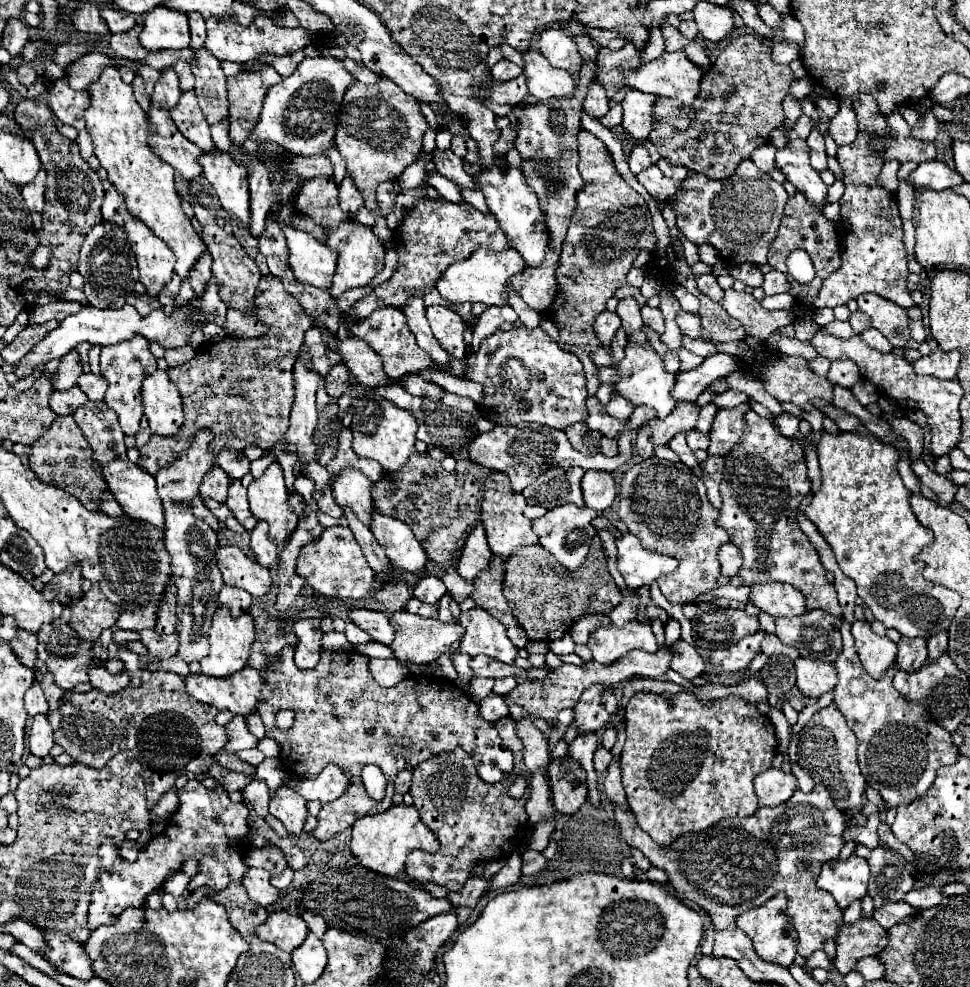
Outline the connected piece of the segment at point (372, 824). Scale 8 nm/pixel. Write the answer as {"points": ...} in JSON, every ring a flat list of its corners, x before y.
{"points":[[397,804,389,810,373,816,363,816,353,824,353,838,351,838,351,852,359,858,359,862,381,876,397,876,405,868,407,854,415,848,421,848,425,852,437,852,439,842,435,840,435,834,421,822,419,812,415,806]]}

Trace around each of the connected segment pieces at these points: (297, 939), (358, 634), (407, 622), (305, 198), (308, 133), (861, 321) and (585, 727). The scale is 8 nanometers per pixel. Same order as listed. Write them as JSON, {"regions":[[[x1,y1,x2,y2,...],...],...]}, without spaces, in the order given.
{"regions":[[[285,910,271,912,267,922,257,926,257,936,261,940,271,942,285,952,293,952,305,940,307,934,309,934,309,928,305,920]],[[347,622,345,636,347,636,347,640,349,640,353,646,357,646,357,644,365,644,365,642,371,642,371,640,373,640,367,632,363,632,361,628,357,628,353,622]],[[395,612,391,616,391,624,397,632,397,638,393,640,393,644,389,644,389,648,393,650,397,660,409,662,409,664,431,664,431,662,435,662,445,652,445,648,449,648,449,644,461,640,461,636,465,632,459,622,457,624,445,624,437,618,425,620,421,616,409,614,409,612]],[[313,178,305,180,301,192,297,194,293,208,297,214,311,216,317,224,337,228,341,220,345,220,345,214,339,208,337,200,337,186,333,178]],[[305,58,291,76,269,88,261,120,245,140,245,144,242,144,240,152,258,155,259,142,277,142,297,156,323,154,325,150,335,146,333,136,343,94,355,82,355,76,347,72,343,62,337,58]],[[853,312,851,316,849,316,849,324,853,326,853,330,857,332,857,334,861,334,863,330,867,330,867,328,871,328,871,320,869,320,869,316,865,316,865,312]],[[593,686,587,688,581,694,581,700,577,702,575,710,575,724,579,726,579,732,593,732,603,728,609,722,609,712,605,712,605,706,601,704,601,694,609,690,605,686]]]}

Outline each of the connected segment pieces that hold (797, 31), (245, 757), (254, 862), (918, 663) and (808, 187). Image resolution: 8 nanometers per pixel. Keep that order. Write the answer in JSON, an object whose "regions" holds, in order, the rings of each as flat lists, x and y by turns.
{"regions":[[[787,14,787,16,783,18,781,34,783,34,783,38,785,38,785,40,791,40,791,42,795,42,795,44,799,44,799,46,803,46,803,42,805,42,803,26,801,26,801,24,799,24,799,20,797,20,797,18,793,18,791,14]],[[253,748,253,750,247,750,247,752,239,752,239,758,241,758,243,762,251,764,251,766,259,766,265,756,263,756,263,752,259,752,257,748]],[[273,846,273,848,253,848,245,854,245,864,247,866,255,866,255,868,265,868,269,870,273,876,281,874,285,868,287,868,287,862,285,862,285,856,283,852]],[[905,638,897,642,897,666,905,672,917,672,927,660,927,638]],[[793,140,785,148,777,150,775,154,775,168,785,174,785,178,795,184,797,190,805,192,805,198,815,204,819,210,823,210,827,186,819,178,819,172,815,172,809,164,809,148,805,140]]]}

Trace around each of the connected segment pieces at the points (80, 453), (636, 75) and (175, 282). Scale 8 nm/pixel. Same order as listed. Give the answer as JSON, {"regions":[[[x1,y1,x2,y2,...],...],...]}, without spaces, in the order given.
{"regions":[[[59,416,51,428,43,432,43,436,31,446,29,456,31,470,39,476,41,482,53,484,65,492,71,492,85,508,97,510,101,502,101,492,107,490,103,476,97,472,93,462,93,450,83,438,83,432,77,428,73,416]],[[677,50,671,54,665,52,657,60,641,64,637,70,625,68,623,70,623,84,633,90,639,90,639,92,665,96,665,98,677,98,685,104,691,104,699,94,699,84,701,84,703,74,705,74,705,68,697,68,681,50]],[[175,274,173,276,173,280,165,286,165,288,161,288,161,292,159,292,159,302,161,302,161,310,169,316,169,312,173,312,175,310,175,296,177,296,177,292,179,292,179,286,181,286,181,278]]]}

